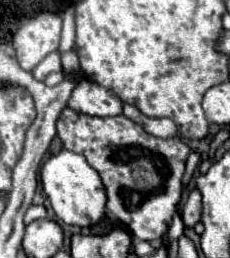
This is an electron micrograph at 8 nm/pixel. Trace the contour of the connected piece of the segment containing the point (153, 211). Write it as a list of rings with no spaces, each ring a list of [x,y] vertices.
[[[64,108],[60,114],[56,130],[64,148],[82,154],[100,174],[108,192],[106,210],[110,216],[124,224],[132,236],[146,242],[162,238],[168,232],[172,216],[180,204],[182,174],[190,154],[190,148],[180,136],[162,140],[150,136],[140,124],[122,114],[92,118],[70,108]]]

